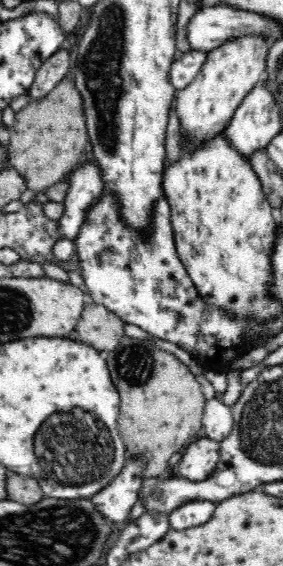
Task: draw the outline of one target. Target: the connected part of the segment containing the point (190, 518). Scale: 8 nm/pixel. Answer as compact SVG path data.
M206 500L189 501L169 514L170 528L185 530L206 524L213 517L216 506Z

